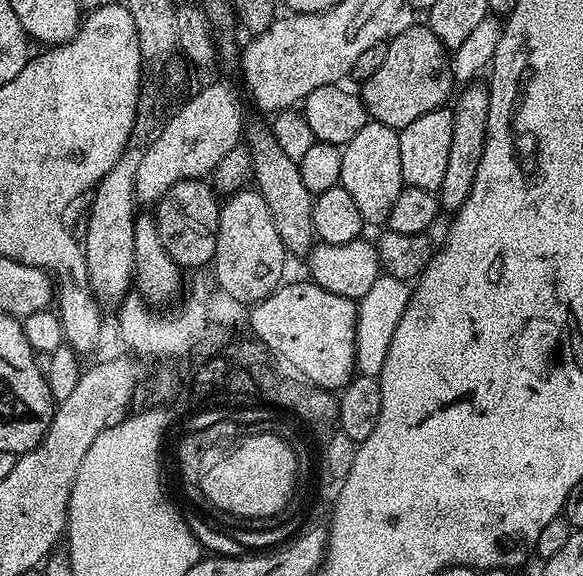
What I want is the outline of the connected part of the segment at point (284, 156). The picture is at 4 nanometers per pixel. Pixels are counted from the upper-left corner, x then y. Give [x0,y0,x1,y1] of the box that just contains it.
[248,126,316,255]

